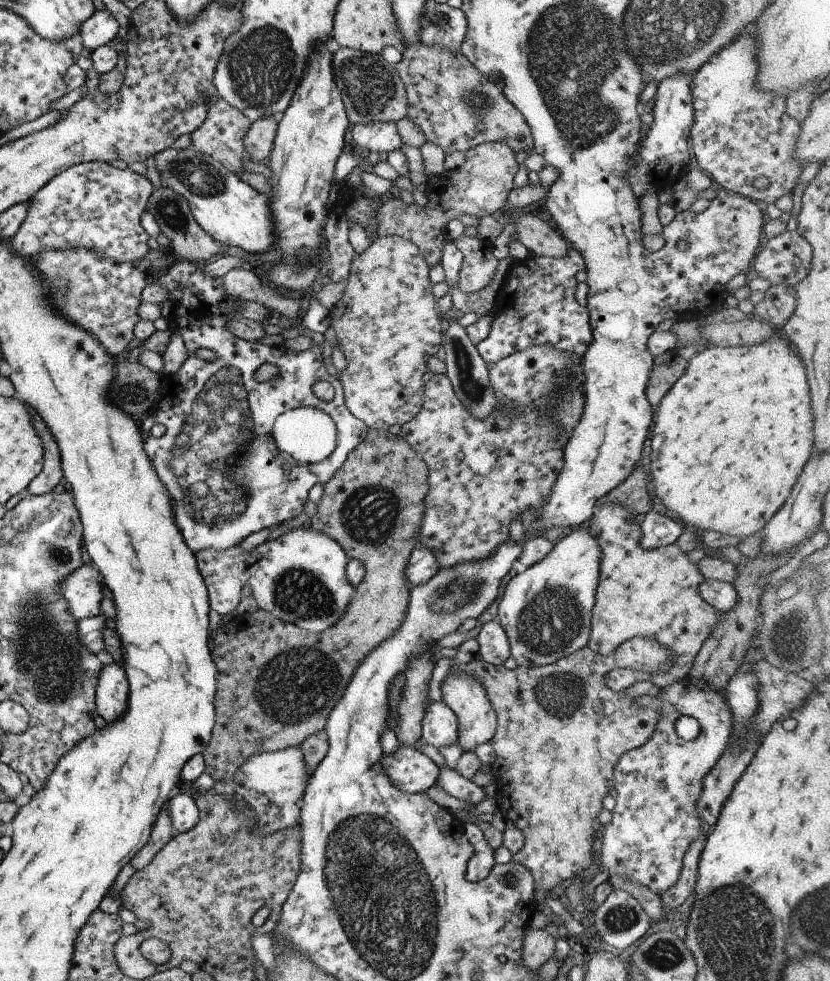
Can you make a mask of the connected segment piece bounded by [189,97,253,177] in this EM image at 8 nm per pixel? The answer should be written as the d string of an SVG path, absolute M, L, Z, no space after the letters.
M219 97L207 111L205 120L201 123L201 126L189 134L190 146L193 147L194 151L214 158L229 172L239 177L241 173L245 172L243 167L241 167L241 159L248 158L253 162L244 152L242 141L250 124L251 122L249 122L246 116L243 116L236 108L230 107L229 104Z

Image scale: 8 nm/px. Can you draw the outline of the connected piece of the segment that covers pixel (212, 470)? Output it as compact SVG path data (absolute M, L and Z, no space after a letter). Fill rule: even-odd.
M185 259L174 260L163 273L151 278L168 296L171 310L167 318L171 319L167 324L173 334L181 336L188 357L175 374L161 376L159 379L155 408L151 407L147 416L135 418L143 436L143 450L149 457L159 480L168 490L176 527L180 530L187 548L192 552L209 547L218 551L226 549L239 544L253 532L275 527L297 516L308 498L309 488L316 482L322 485L327 482L343 464L351 450L362 441L368 429L347 410L341 383L325 371L323 353L317 349L315 343L306 351L292 351L285 346L272 347L233 336L226 325L229 319L240 317L236 307L241 301L233 299L224 291L221 279L205 275L203 265L201 262L196 264ZM200 349L213 351L216 357L212 361L204 361L197 356ZM263 363L274 364L278 368L278 375L269 382L260 383L252 376L255 369ZM319 380L328 381L333 387L334 395L329 402L319 401L311 392L311 385ZM297 407L318 408L334 422L335 448L327 458L319 462L308 465L295 464L275 446L271 436L274 420L283 411ZM156 423L165 426L165 432L158 438L149 433L149 428Z

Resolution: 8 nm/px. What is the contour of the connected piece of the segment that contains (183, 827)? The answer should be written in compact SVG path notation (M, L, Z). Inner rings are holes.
M179 789L168 798L166 805L174 833L188 831L197 824L198 810L191 794Z

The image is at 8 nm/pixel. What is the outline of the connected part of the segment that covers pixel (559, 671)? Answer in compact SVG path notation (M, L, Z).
M586 646L582 649L579 649L577 652L571 653L569 656L566 656L565 658L559 659L558 661L555 661L553 664L550 665L543 665L542 667L531 667L531 668L525 668L525 667L516 667L515 669L507 669L504 665L497 665L493 666L490 664L487 664L483 660L478 660L477 657L472 658L467 663L455 663L452 666L450 666L448 670L447 676L449 674L455 675L456 673L463 673L464 675L468 675L469 677L472 677L473 679L476 679L484 688L486 699L489 701L489 704L491 705L491 708L493 709L493 712L496 714L496 728L494 735L491 737L491 740L488 742L491 745L491 748L493 748L495 752L495 759L494 762L491 764L490 772L492 773L493 780L496 784L496 792L495 792L495 799L496 799L496 807L498 808L497 812L502 814L502 817L504 818L505 822L508 823L508 825L511 825L515 828L518 828L523 832L524 835L524 843L523 846L515 853L511 855L511 860L515 863L519 863L523 867L527 868L527 870L531 873L532 878L534 879L534 900L535 905L542 904L544 902L544 894L548 894L548 891L550 888L553 888L555 884L558 882L563 882L563 880L567 880L567 878L574 878L574 876L581 876L583 874L583 870L585 868L589 868L589 864L591 864L592 857L591 857L591 844L593 844L593 836L595 832L597 832L597 829L599 829L600 826L600 820L598 819L598 814L601 812L602 806L601 806L601 799L608 794L608 790L611 786L613 786L613 767L615 766L615 763L617 760L619 760L619 757L628 750L637 748L638 746L641 746L648 738L649 735L653 732L658 712L656 711L657 708L654 707L654 704L646 707L639 707L638 705L633 705L632 700L625 696L618 696L615 692L613 692L604 681L604 674L612 667L610 664L610 658L604 657L601 655L598 655L597 653L591 652Z

